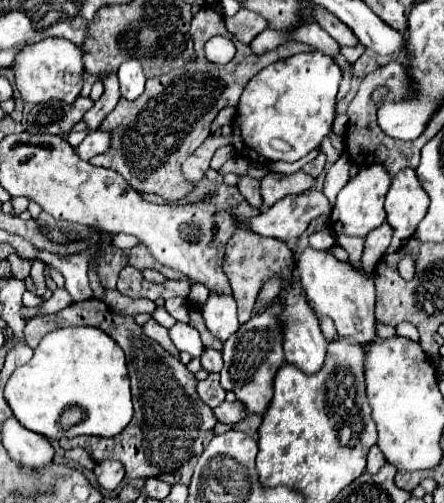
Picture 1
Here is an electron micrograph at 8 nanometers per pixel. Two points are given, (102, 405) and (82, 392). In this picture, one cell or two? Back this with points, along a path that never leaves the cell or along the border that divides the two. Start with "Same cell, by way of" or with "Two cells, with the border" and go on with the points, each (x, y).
Same cell, by way of (94, 398)

